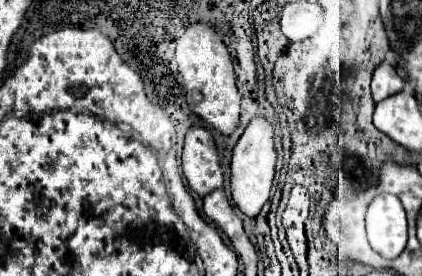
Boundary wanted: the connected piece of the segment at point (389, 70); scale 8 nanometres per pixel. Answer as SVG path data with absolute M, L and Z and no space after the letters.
M381 63L375 73L373 73L373 81L371 81L371 91L373 91L373 101L379 103L391 95L401 93L405 87L405 79L397 73L395 67Z

